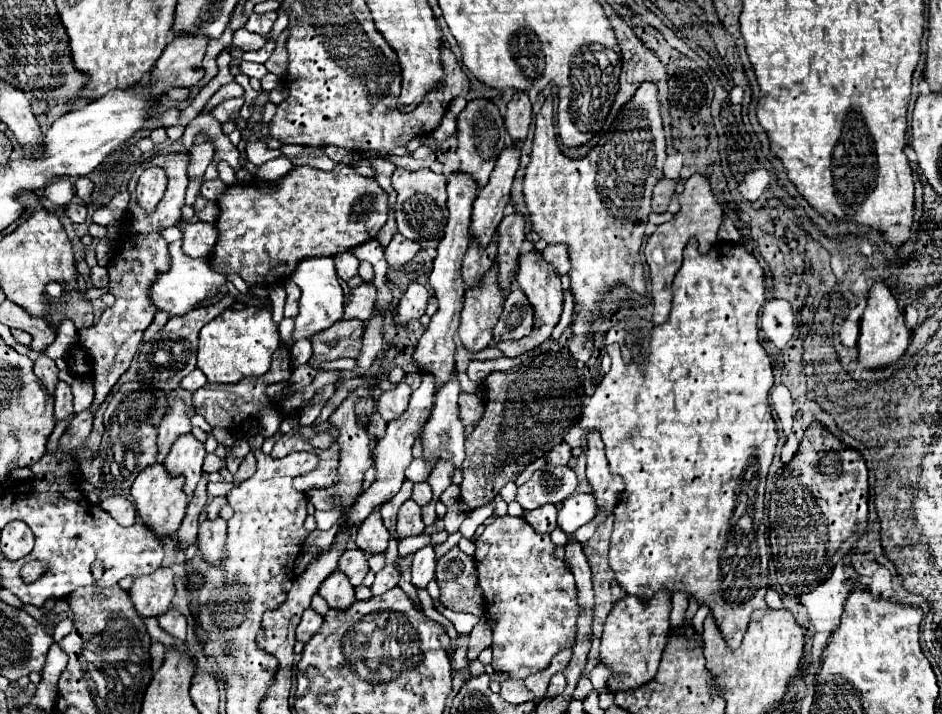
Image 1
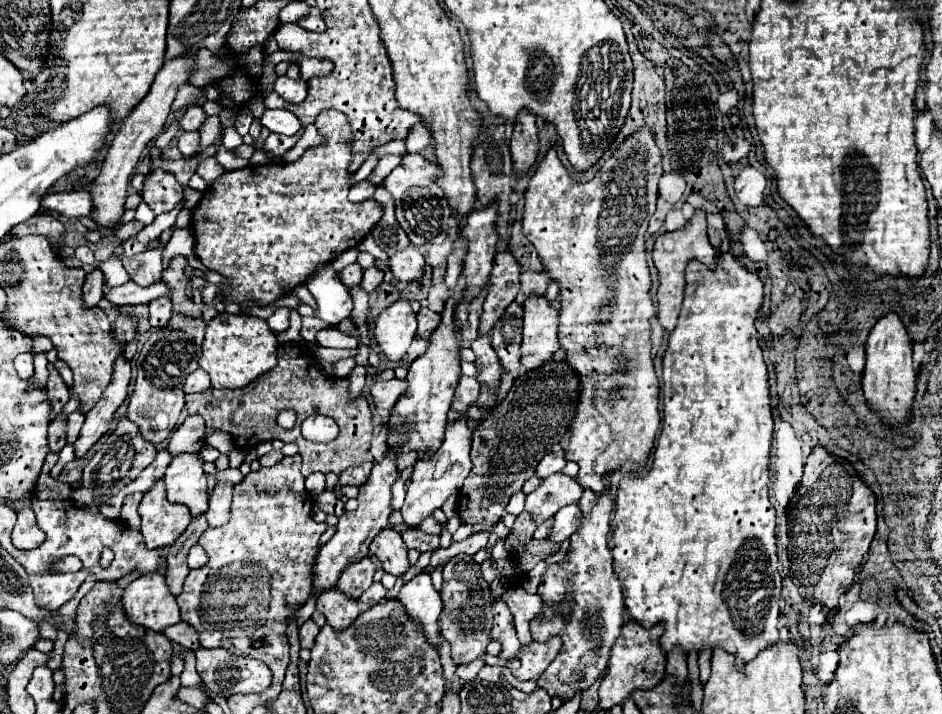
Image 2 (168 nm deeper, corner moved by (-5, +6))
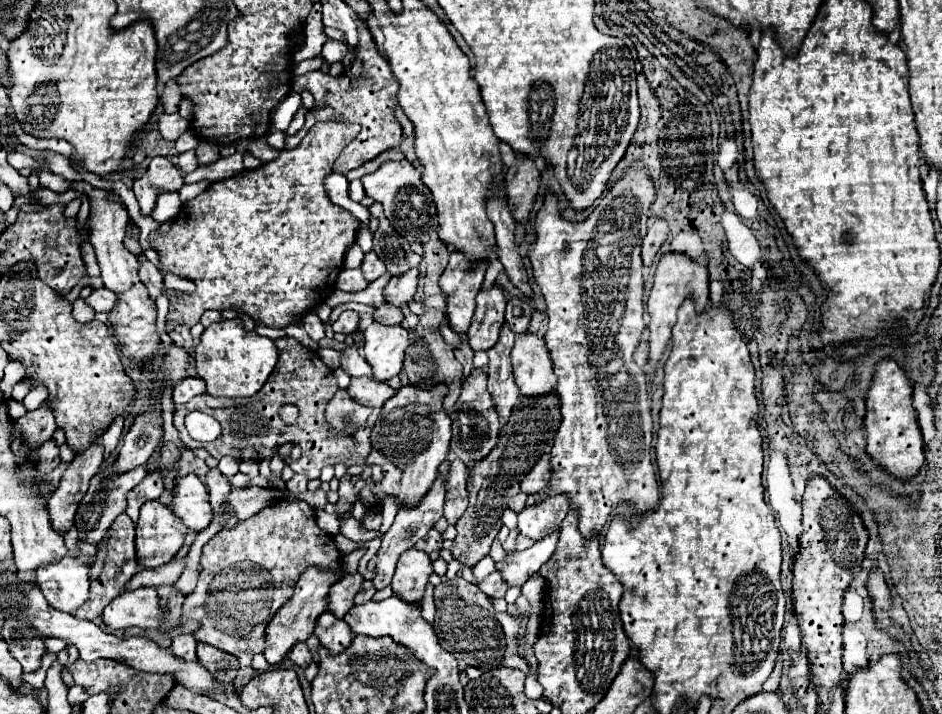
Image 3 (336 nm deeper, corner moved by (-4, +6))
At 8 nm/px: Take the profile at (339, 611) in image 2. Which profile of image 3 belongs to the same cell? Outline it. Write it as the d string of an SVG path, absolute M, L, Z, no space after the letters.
M325 611L317 619L315 635L319 639L319 645L327 647L327 651L331 651L331 655L339 655L339 651L345 651L353 639L351 627L347 627L347 623L343 619L337 619L329 611Z

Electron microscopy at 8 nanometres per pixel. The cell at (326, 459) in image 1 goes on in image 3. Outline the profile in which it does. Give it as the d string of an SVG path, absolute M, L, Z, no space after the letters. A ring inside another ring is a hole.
M283 337L275 341L279 353L279 361L267 383L261 387L261 391L253 397L243 397L243 399L227 399L225 403L219 403L223 407L209 407L207 399L213 399L209 395L199 397L199 403L205 403L203 413L209 413L211 417L215 417L221 423L221 435L217 437L217 441L213 443L199 443L195 439L189 437L185 427L179 427L179 419L183 419L189 413L189 407L177 407L175 411L175 419L173 425L179 431L179 439L189 445L191 449L203 447L207 449L215 459L221 459L225 455L231 455L239 461L263 461L265 457L273 455L275 447L281 447L287 441L295 441L297 445L303 447L303 457L297 461L287 461L287 465L295 463L295 473L303 473L309 479L317 479L321 469L325 465L337 465L337 463L345 463L345 465L357 465L357 463L365 463L363 457L357 455L355 451L355 439L353 437L337 437L329 431L329 425L325 423L325 405L329 403L329 399L335 395L337 391L337 381L333 377L333 371L317 357L317 353L301 347L295 339L291 337ZM291 403L299 409L299 421L295 425L287 425L279 419L279 409Z

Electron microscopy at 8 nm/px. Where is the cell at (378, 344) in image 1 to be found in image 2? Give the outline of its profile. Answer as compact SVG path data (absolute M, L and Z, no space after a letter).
M356 365L352 369L352 373L348 375L348 379L350 379L350 397L358 397L360 391L364 389L364 383L366 383L366 367L368 365Z

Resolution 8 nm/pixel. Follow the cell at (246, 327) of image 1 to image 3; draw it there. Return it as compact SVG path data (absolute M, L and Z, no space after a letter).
M223 319L209 325L193 351L197 363L197 377L205 381L207 393L213 397L251 397L255 395L277 363L277 347L271 339L257 333L247 333L241 319Z

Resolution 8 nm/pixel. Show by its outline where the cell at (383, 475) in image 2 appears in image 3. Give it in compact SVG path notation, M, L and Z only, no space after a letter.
M309 567L303 573L303 577L299 579L299 583L295 587L295 593L293 593L291 601L285 607L281 607L277 611L277 615L273 617L273 621L267 625L267 631L265 631L265 653L263 655L265 655L269 665L279 665L295 643L307 641L309 635L313 635L315 621L325 611L325 605L327 605L327 591L343 575L345 575L343 569L339 569L339 573L331 573L331 571L321 571L319 567Z

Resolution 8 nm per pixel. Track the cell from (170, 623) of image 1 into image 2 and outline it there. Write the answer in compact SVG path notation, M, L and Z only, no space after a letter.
M184 621L174 623L172 627L166 627L166 629L164 629L164 635L166 635L172 643L178 643L178 645L184 647L184 649L192 649L192 651L194 651L194 649L200 647L198 635L196 635L194 627L188 625L188 623L184 623Z

